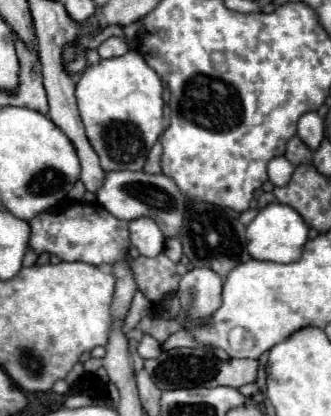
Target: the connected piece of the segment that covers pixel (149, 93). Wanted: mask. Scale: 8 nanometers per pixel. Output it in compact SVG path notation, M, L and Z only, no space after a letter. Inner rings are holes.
M134 49L122 57L100 59L82 73L76 83L78 111L82 113L86 137L100 157L104 171L142 171L152 145L164 131L162 91L160 77Z

